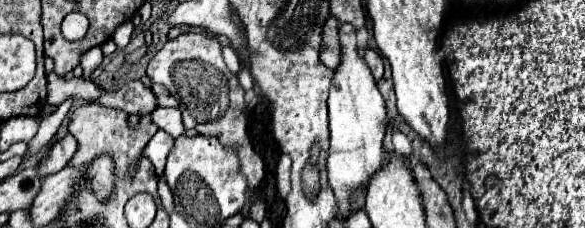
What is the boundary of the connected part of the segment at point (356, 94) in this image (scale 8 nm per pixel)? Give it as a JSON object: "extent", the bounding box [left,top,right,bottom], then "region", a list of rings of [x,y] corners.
{"extent":[327,24,385,212],"region":[[[341,24],[341,64],[335,70],[333,86],[329,92],[329,128],[331,128],[331,148],[327,158],[329,184],[337,196],[341,212],[349,208],[349,196],[355,188],[369,182],[369,176],[379,170],[383,154],[383,136],[385,136],[385,100],[379,94],[375,80],[369,72],[369,66],[357,52],[355,28],[351,24]]]}

